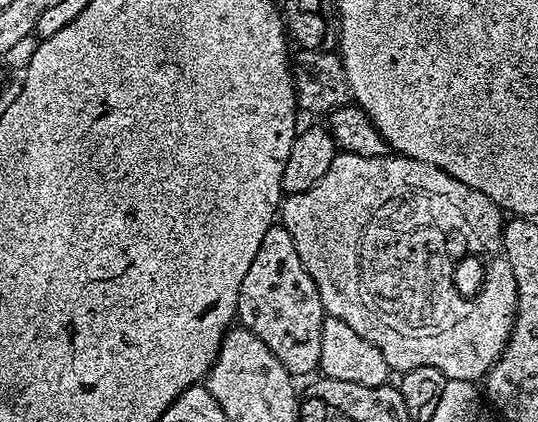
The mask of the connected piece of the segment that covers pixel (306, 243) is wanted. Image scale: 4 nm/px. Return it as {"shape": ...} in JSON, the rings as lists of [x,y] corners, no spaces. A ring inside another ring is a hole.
{"shape":[[[337,152],[334,163],[310,187],[301,193],[289,193],[280,202],[278,210],[279,224],[294,239],[294,247],[298,247],[298,259],[302,259],[304,270],[316,281],[318,295],[324,304],[324,312],[329,317],[342,319],[346,327],[351,327],[362,335],[378,351],[382,351],[382,359],[386,359],[389,370],[407,371],[418,367],[430,367],[441,373],[449,381],[475,381],[487,377],[492,364],[500,358],[508,336],[512,333],[512,323],[516,316],[516,301],[508,301],[508,309],[484,309],[484,297],[478,302],[465,302],[459,314],[463,320],[484,320],[477,333],[458,331],[452,339],[420,339],[422,335],[406,333],[406,317],[404,317],[404,273],[396,265],[396,257],[392,257],[392,241],[380,241],[380,231],[384,235],[384,227],[380,229],[380,217],[370,217],[372,209],[380,205],[388,195],[386,189],[396,185],[392,179],[398,169],[410,173],[410,167],[418,163],[409,157],[389,155],[366,159],[366,155],[350,155]]]}

